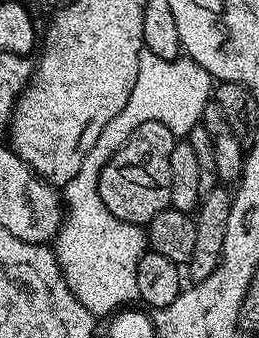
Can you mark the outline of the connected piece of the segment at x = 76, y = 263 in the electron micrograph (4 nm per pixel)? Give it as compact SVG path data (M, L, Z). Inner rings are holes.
M147 50L141 51L138 58L138 78L134 82L134 90L130 90L130 99L126 102L126 106L122 106L122 110L118 110L118 114L114 114L110 122L106 122L106 130L98 134L98 142L94 142L86 158L82 158L82 170L78 170L78 174L74 174L74 178L70 178L70 182L63 185L62 203L66 211L64 222L60 225L60 233L56 235L54 241L54 251L70 290L78 298L78 302L82 302L82 306L86 306L86 310L90 310L93 316L107 317L121 306L127 305L129 303L127 300L137 299L138 262L146 251L145 229L138 224L122 222L114 218L110 210L106 210L106 202L102 202L98 194L98 178L101 170L106 166L106 162L110 162L113 154L128 141L130 134L134 134L134 130L142 126L142 122L162 122L171 132L187 133L203 121L204 111L213 96L214 78L198 62L187 58L167 60L158 58L158 54L150 54Z

